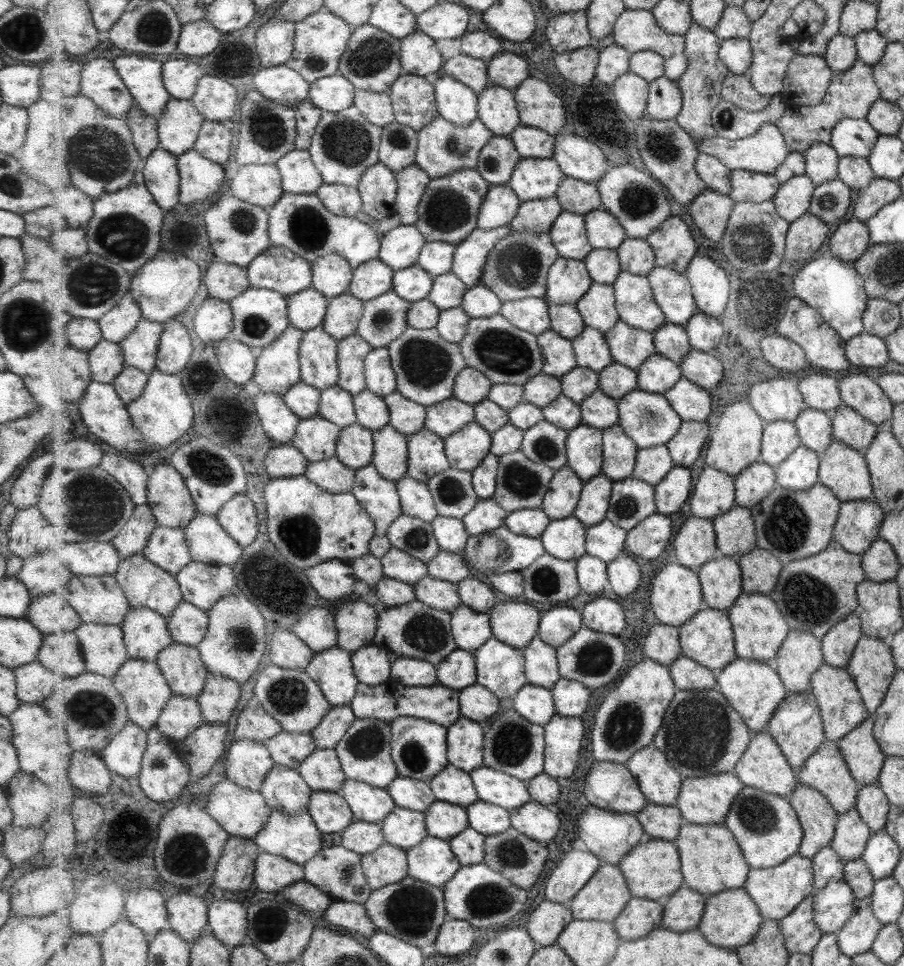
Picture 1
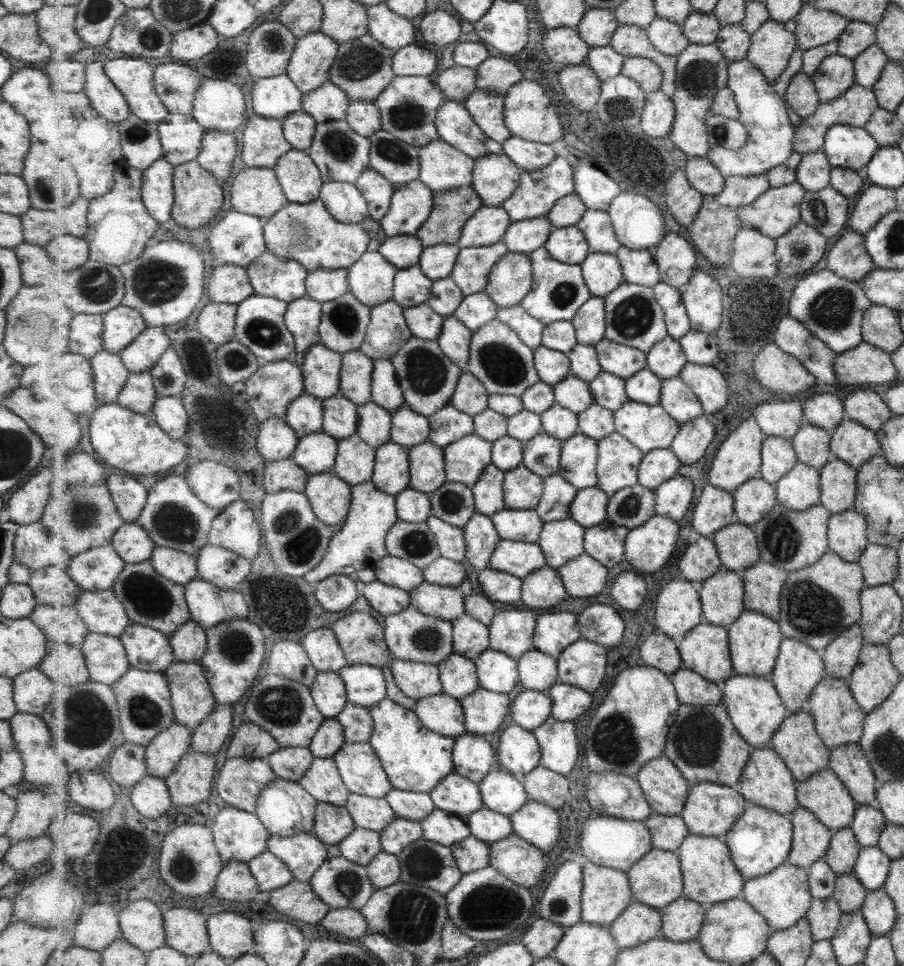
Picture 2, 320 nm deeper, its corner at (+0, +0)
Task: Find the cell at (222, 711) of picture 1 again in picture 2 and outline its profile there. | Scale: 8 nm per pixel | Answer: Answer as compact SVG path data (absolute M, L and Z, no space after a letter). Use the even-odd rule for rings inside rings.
M217 703L215 712L194 730L191 750L216 755L231 736L231 732L233 732L233 706Z

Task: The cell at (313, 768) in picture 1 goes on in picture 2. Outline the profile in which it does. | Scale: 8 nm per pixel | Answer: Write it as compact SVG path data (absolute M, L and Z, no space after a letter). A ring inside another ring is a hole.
M315 756L311 768L303 778L300 778L299 783L318 802L331 802L337 806L346 806L352 793L341 778L340 770L333 757Z

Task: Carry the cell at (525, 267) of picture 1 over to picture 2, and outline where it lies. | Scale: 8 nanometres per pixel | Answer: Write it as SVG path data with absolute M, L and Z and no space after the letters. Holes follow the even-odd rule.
M509 251L493 268L485 292L499 308L517 306L533 288L531 254Z

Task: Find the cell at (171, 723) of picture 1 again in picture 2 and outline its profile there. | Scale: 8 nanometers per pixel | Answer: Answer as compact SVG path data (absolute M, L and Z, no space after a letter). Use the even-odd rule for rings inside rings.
M179 722L160 732L146 747L148 774L166 779L191 750L194 731Z

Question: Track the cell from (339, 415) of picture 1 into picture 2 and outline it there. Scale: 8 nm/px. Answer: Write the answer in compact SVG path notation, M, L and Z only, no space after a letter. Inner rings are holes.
M343 394L325 399L323 431L337 440L353 437L353 434L358 433L360 423L357 406Z

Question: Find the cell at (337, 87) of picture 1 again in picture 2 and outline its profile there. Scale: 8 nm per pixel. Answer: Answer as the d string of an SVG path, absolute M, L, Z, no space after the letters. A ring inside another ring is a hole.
M330 80L304 95L304 111L313 115L318 123L343 120L351 103L348 94Z

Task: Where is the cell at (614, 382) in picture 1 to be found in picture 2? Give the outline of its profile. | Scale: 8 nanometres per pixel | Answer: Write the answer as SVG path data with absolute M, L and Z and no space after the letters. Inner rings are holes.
M603 371L590 382L590 386L595 402L609 410L620 410L630 400L626 391L626 379L619 378L616 374Z

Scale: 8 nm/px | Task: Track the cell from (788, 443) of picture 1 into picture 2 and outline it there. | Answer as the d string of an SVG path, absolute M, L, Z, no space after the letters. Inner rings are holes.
M769 436L764 440L762 448L763 479L776 484L797 464L798 457L791 439L781 436Z

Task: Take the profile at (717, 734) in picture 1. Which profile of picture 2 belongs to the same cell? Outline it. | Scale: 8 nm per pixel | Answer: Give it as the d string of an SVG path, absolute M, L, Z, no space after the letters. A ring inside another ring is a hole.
M682 704L669 734L665 756L676 763L691 784L713 782L738 788L755 749L740 735L725 705Z

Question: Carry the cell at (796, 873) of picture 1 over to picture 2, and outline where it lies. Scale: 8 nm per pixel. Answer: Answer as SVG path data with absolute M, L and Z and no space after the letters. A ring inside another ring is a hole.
M786 862L770 874L749 878L745 882L742 898L768 919L773 930L789 929L805 917L811 909L813 896L808 874L809 871Z

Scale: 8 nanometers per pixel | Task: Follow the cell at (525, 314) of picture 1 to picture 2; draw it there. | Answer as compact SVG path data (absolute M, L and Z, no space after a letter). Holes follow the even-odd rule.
M522 304L510 306L509 308L499 308L498 319L520 334L521 340L533 349L539 348L544 340L544 330L546 324L541 319L529 314Z

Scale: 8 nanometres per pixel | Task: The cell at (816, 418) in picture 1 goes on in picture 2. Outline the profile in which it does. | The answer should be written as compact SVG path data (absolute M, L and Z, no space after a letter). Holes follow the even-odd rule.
M806 423L791 439L798 461L821 471L833 458L832 432Z

